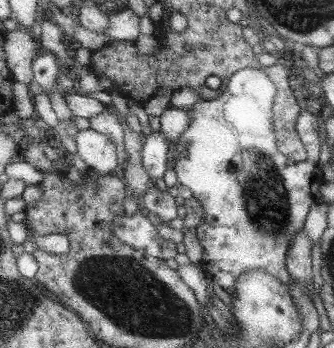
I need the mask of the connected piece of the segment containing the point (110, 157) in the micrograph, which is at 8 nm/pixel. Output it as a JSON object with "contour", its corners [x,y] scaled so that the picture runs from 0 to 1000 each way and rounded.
{"contour":[[[275,368],[231,376],[219,394],[228,454],[290,503],[353,494],[350,422],[329,397]]]}

